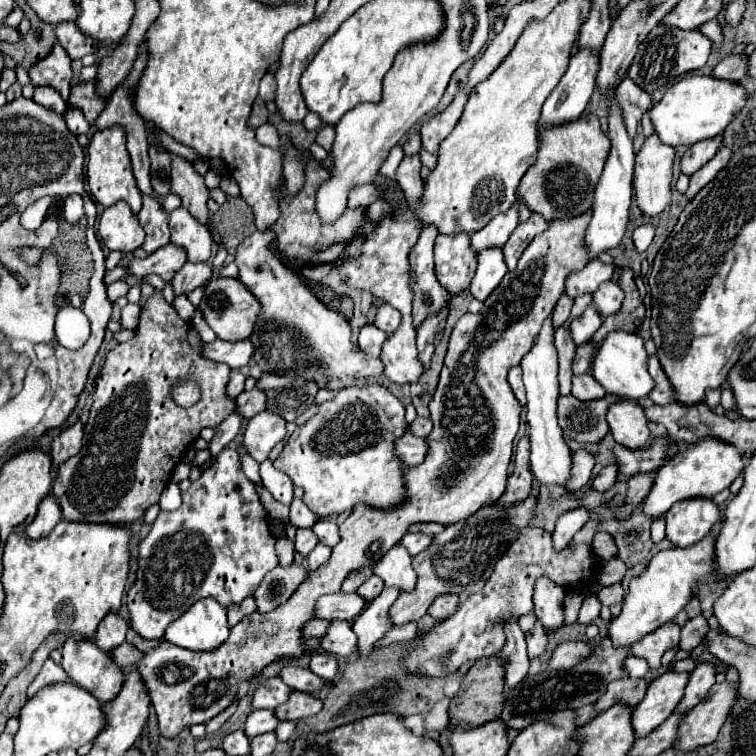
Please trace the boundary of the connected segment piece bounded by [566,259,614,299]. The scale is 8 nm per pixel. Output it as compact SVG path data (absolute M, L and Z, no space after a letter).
M592 261L588 263L582 271L572 273L566 279L566 293L576 299L584 293L594 293L596 287L600 287L600 283L610 281L614 277L614 265L604 265L602 261Z

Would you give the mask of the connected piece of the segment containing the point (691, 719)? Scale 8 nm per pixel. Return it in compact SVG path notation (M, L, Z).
M714 683L710 693L690 713L686 713L684 721L680 723L676 747L682 751L692 751L700 745L712 743L738 697L738 683Z

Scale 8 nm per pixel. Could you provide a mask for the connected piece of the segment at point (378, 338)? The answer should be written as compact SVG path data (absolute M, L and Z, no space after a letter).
M364 325L360 329L360 337L358 337L358 345L360 349L364 351L364 355L372 355L374 359L380 357L380 351L382 351L382 345L384 341L388 339L388 335L384 331L380 331L378 327L374 325Z

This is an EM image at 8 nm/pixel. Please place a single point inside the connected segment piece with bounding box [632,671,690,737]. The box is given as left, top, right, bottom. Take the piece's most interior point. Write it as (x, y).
(664, 693)

